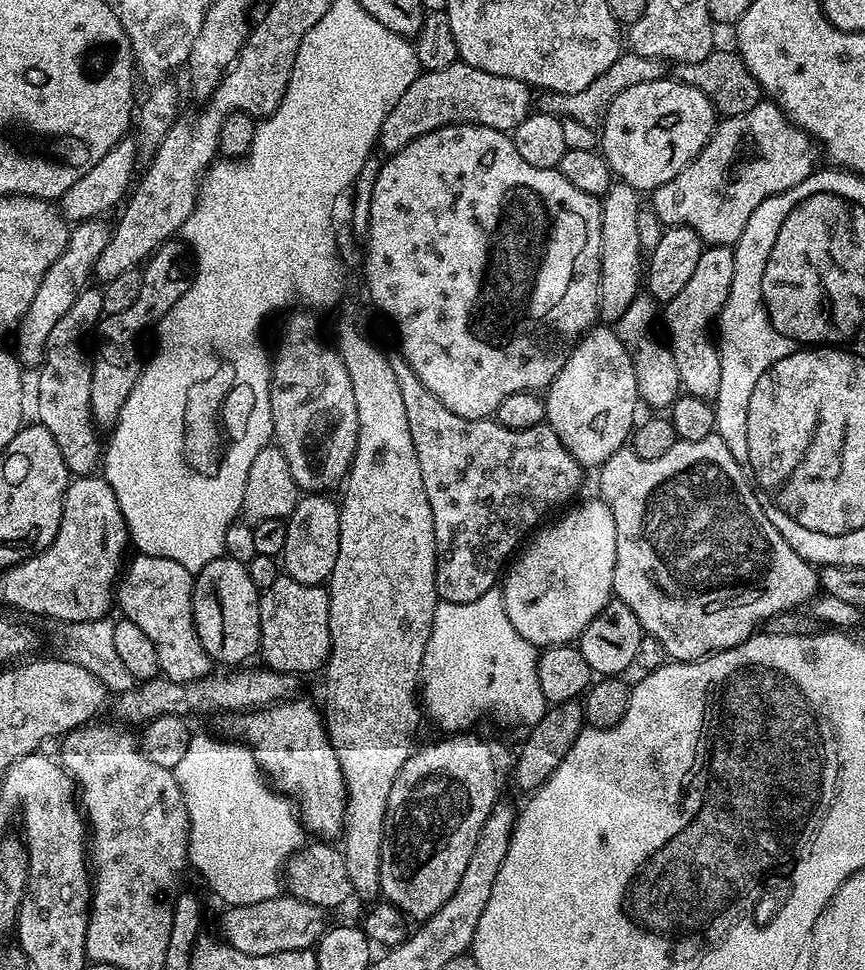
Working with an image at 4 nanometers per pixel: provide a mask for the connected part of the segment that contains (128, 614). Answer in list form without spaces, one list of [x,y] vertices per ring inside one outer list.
[[[139,554],[133,555],[133,560],[127,561],[126,567],[123,569],[122,575],[116,585],[116,591],[114,593],[115,603],[118,608],[121,608],[123,619],[134,622],[134,626],[139,626],[140,629],[147,634],[150,638],[150,642],[154,642],[154,650],[158,654],[158,666],[160,667],[159,675],[166,680],[173,680],[174,682],[190,682],[191,680],[200,680],[204,676],[209,675],[213,671],[214,662],[206,654],[206,650],[202,646],[202,642],[198,638],[196,633],[196,627],[194,626],[194,618],[192,617],[192,585],[194,583],[193,573],[186,570],[186,566],[178,566],[178,562],[170,562],[170,558],[154,558],[153,556],[142,556]]]

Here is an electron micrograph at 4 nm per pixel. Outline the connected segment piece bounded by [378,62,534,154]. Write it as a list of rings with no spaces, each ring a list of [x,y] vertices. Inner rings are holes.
[[[457,62],[446,70],[421,71],[406,94],[394,102],[394,110],[386,114],[380,127],[379,147],[391,154],[402,150],[414,138],[430,134],[451,124],[481,124],[499,132],[513,132],[534,108],[533,89],[518,78],[502,78],[502,74],[486,74],[474,66]]]

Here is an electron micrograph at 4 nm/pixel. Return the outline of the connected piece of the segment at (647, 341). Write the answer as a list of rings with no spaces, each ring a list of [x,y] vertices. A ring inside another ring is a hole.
[[[641,294],[634,298],[634,302],[630,302],[630,306],[626,306],[626,314],[622,314],[622,318],[616,321],[614,331],[632,356],[641,401],[645,405],[648,403],[652,410],[668,410],[676,397],[681,395],[680,375],[678,362],[674,362],[671,343],[665,342],[662,336],[660,341],[659,334],[652,329],[655,320],[657,323],[658,305],[655,298]]]

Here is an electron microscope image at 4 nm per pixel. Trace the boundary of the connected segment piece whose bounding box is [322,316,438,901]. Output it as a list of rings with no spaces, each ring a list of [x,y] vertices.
[[[344,316],[336,324],[336,340],[334,347],[346,362],[346,374],[350,374],[350,382],[354,386],[354,406],[358,406],[358,446],[348,469],[344,488],[344,500],[340,506],[340,545],[338,558],[334,562],[332,577],[326,582],[328,589],[328,617],[330,618],[330,638],[332,649],[328,651],[328,659],[322,669],[324,676],[324,704],[322,715],[324,727],[328,729],[328,740],[332,744],[334,754],[338,758],[338,766],[344,775],[344,791],[346,793],[346,811],[342,829],[342,851],[346,858],[346,874],[350,874],[352,891],[358,897],[371,901],[381,895],[380,867],[382,866],[382,838],[384,837],[384,815],[386,802],[390,798],[390,790],[394,787],[394,778],[398,778],[398,770],[411,758],[414,751],[412,739],[416,736],[416,727],[422,720],[422,708],[418,703],[418,685],[420,684],[420,667],[426,654],[426,642],[430,642],[434,610],[438,603],[436,594],[436,539],[434,538],[434,514],[430,510],[430,498],[422,486],[422,470],[418,466],[418,454],[414,450],[414,438],[410,438],[410,422],[406,422],[406,405],[402,402],[402,390],[398,390],[398,378],[394,375],[394,366],[390,366],[390,355],[383,352],[372,340],[367,340],[360,333],[356,320],[352,316]]]

